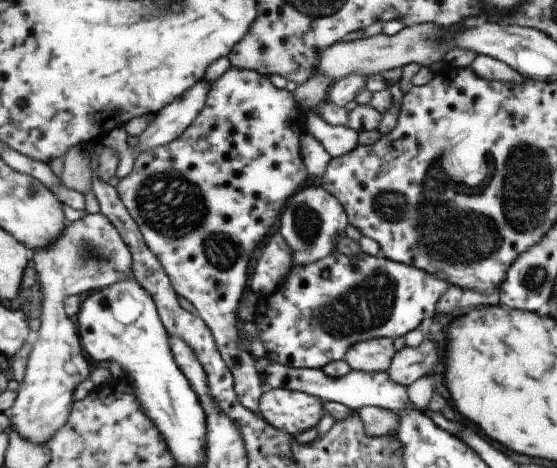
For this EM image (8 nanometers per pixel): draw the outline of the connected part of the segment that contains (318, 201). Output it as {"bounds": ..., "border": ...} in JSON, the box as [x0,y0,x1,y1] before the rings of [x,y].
{"bounds":[277,182,348,267],"border":[[[315,182],[298,189],[296,195],[288,199],[277,230],[294,251],[293,265],[300,267],[300,265],[314,263],[326,257],[328,253],[334,253],[338,239],[345,236],[344,231],[347,225],[348,221],[340,203]]]}

